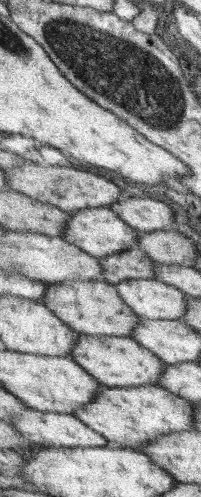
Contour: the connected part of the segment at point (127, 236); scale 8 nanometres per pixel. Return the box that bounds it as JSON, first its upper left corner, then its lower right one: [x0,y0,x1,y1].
[62,206,142,259]

